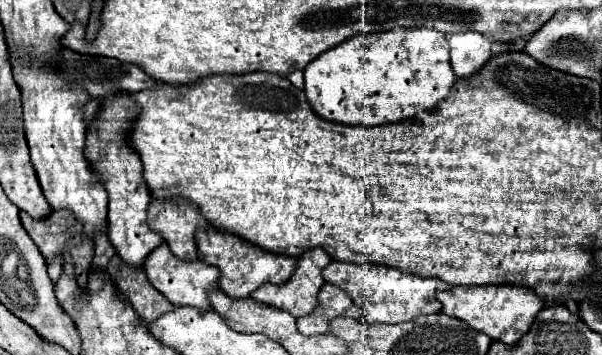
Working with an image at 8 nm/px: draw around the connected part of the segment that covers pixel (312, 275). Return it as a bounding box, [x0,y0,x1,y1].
[251,251,331,317]

